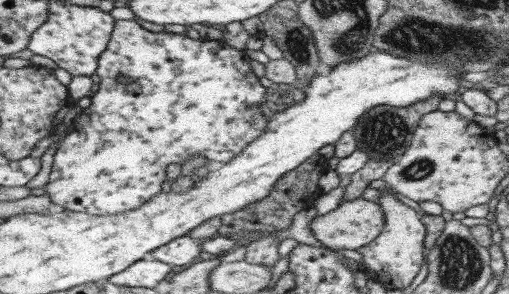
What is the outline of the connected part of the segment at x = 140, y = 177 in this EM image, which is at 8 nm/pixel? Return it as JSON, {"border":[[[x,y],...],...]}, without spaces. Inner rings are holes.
{"border":[[[135,19],[116,20],[111,42],[107,50],[100,56],[97,74],[100,77],[99,90],[91,95],[91,104],[82,110],[79,119],[75,121],[74,129],[60,141],[54,154],[50,179],[44,187],[54,206],[71,211],[103,217],[135,211],[141,205],[149,203],[150,199],[163,193],[163,182],[167,180],[167,164],[183,164],[187,158],[197,155],[205,157],[212,165],[229,162],[240,152],[243,152],[244,148],[255,142],[267,130],[268,122],[270,122],[267,116],[263,114],[263,110],[259,108],[268,99],[269,89],[261,84],[257,74],[253,72],[253,66],[249,63],[247,54],[242,50],[229,46],[223,39],[193,39],[184,34],[175,34],[164,30],[151,32],[138,24]]]}

